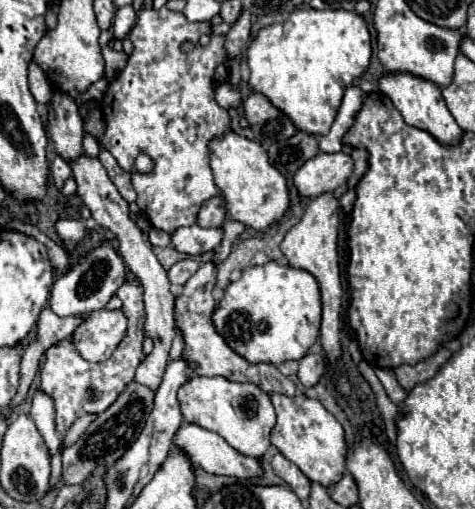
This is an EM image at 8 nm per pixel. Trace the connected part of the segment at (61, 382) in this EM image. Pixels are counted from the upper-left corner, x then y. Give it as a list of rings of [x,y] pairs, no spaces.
[[[124,283],[116,297],[122,301],[122,313],[128,319],[128,329],[116,351],[110,355],[110,359],[102,363],[90,363],[84,357],[80,357],[78,349],[74,347],[72,335],[62,339],[60,343],[52,345],[46,351],[46,361],[40,367],[40,379],[42,379],[42,391],[52,395],[56,403],[56,427],[60,433],[68,431],[68,427],[82,415],[100,415],[118,399],[118,395],[124,391],[124,387],[134,379],[134,371],[138,363],[142,363],[142,341],[144,341],[144,305],[142,305],[142,289],[138,285]]]

